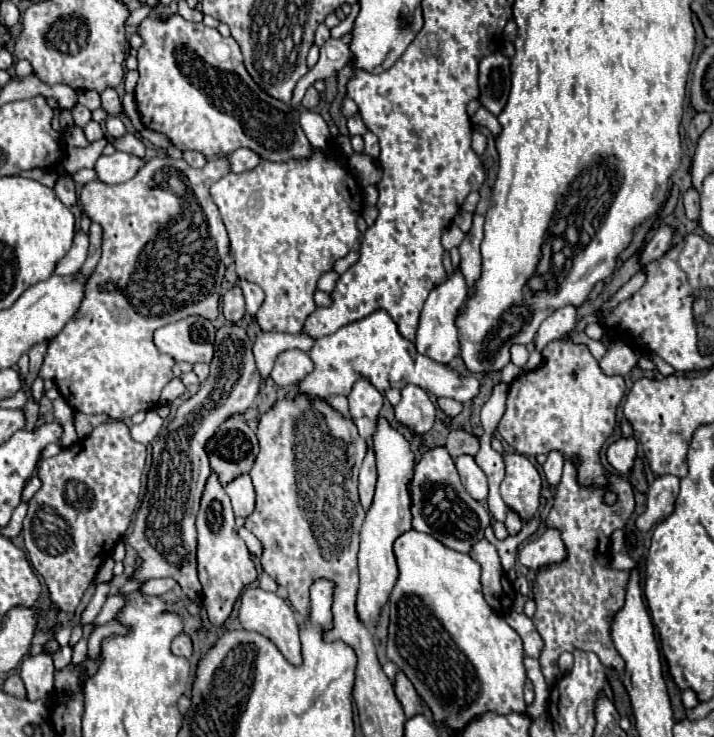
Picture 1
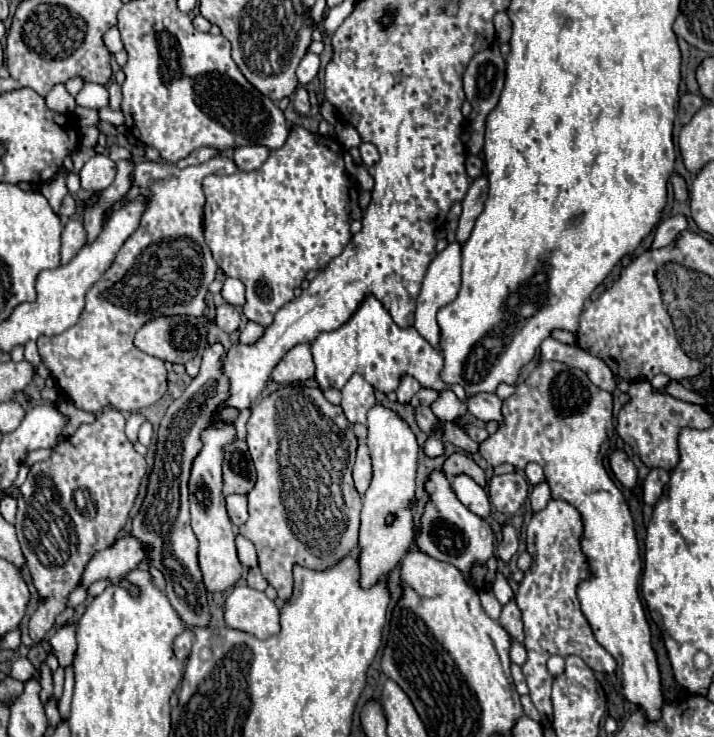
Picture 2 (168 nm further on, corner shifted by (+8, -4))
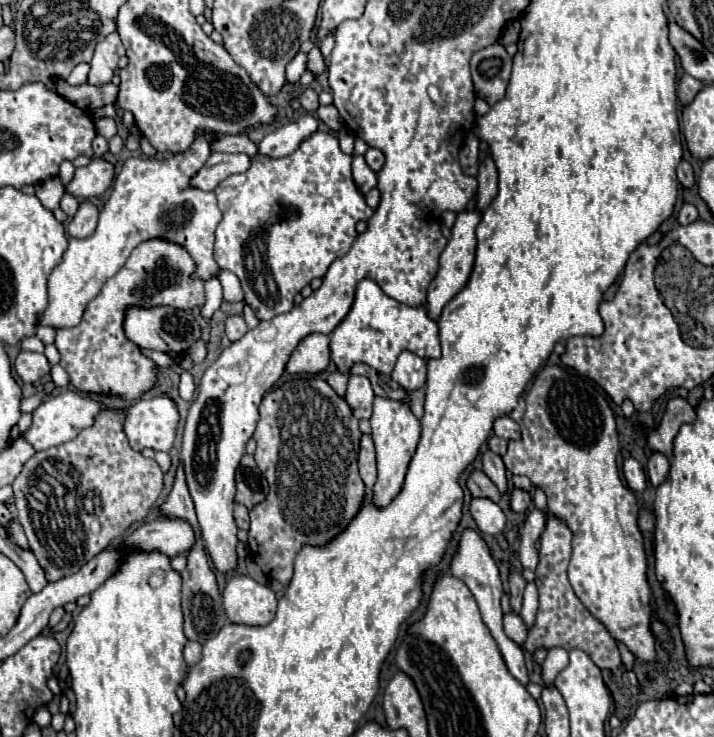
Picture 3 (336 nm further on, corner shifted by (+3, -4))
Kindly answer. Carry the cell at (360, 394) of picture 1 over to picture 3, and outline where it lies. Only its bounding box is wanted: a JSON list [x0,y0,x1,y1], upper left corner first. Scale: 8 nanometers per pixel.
[346,376,374,420]

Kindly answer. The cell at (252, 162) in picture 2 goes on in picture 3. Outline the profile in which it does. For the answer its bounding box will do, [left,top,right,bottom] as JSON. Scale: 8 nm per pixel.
[258,114,320,158]

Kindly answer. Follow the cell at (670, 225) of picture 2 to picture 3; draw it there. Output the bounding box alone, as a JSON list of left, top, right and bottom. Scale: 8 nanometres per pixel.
[678,204,698,226]

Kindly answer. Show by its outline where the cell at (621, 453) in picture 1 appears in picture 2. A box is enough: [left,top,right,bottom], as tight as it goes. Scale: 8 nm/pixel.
[609,450,637,488]

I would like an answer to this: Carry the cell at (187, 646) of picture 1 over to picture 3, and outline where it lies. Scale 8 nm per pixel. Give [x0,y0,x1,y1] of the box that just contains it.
[184,642,202,666]

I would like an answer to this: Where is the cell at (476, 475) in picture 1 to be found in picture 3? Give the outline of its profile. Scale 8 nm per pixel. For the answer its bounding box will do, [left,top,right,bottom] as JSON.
[470,498,506,536]

